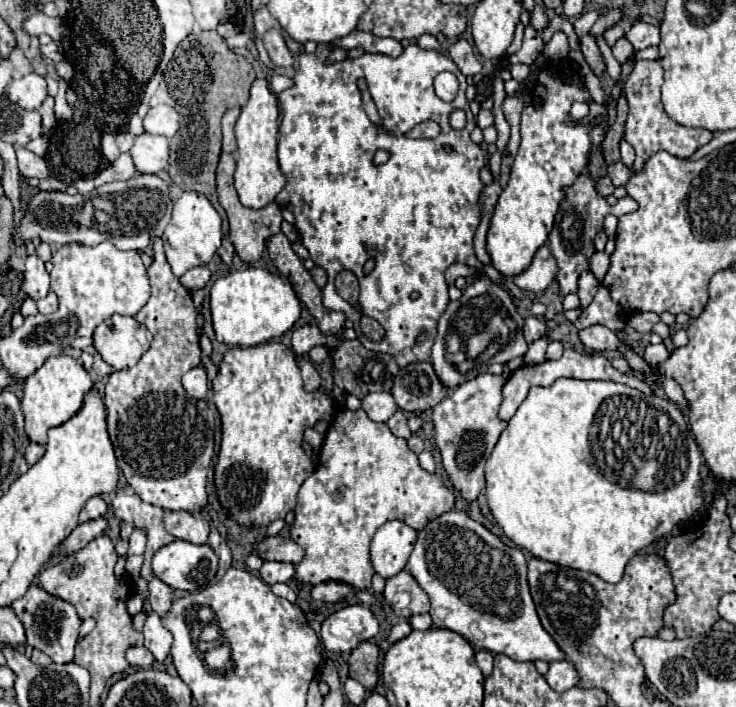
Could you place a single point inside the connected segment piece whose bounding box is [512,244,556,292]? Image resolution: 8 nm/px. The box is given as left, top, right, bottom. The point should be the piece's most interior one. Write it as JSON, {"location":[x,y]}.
{"location":[537,277]}

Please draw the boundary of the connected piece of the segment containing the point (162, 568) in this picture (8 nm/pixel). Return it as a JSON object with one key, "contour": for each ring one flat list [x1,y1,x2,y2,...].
{"contour":[[174,540,168,546,162,546,154,558,152,558,152,570,154,576,158,576,164,584,168,584,174,590,196,590,196,588,206,588,210,580,216,576,218,570,218,556,208,544,192,544,186,540]]}

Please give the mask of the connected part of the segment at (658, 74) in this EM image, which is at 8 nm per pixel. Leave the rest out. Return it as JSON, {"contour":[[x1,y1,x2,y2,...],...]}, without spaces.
{"contour":[[636,60,632,74,624,84,626,100,630,106,624,138,636,150,634,172,642,170,642,164,646,162,646,158,652,156,652,152,666,150,676,158,688,158,694,150,698,150,700,146,708,144,714,138,714,134,710,130,688,128,688,126,682,126,682,124,668,118,668,114,662,108,662,100,660,100,662,76,664,76,664,68,662,68,662,64,658,64,658,60]]}

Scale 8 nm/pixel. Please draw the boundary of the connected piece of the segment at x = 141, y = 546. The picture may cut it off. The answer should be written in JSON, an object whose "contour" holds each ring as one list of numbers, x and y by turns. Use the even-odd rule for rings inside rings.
{"contour":[[134,528,133,533,129,538,129,549,127,555,139,554,143,555,147,538,139,528]]}

